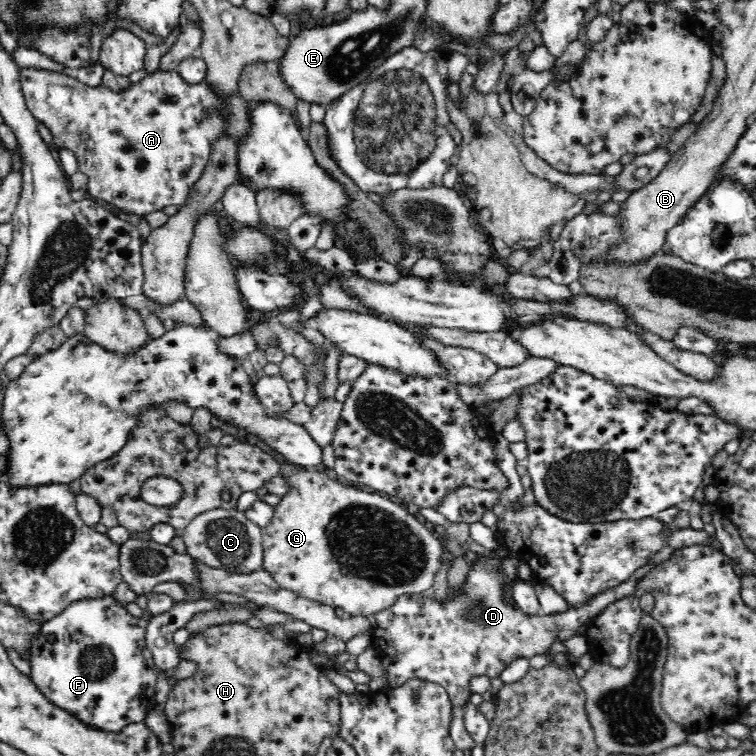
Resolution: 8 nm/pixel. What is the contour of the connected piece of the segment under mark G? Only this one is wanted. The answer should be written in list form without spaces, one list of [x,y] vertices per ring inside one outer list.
[[[276,454],[273,457],[282,464],[284,469],[283,476],[287,480],[294,482],[292,492],[285,494],[282,501],[276,507],[274,520],[262,529],[263,548],[262,564],[263,570],[282,587],[294,591],[297,595],[304,596],[310,600],[315,600],[332,608],[342,608],[347,616],[372,618],[380,611],[392,606],[396,602],[396,597],[400,594],[418,593],[424,594],[432,591],[434,577],[441,565],[441,555],[446,553],[438,538],[437,530],[426,524],[419,516],[409,514],[399,503],[391,502],[387,496],[380,496],[376,492],[348,485],[327,472],[310,473],[306,469],[298,469],[295,465],[285,462],[283,458]]]

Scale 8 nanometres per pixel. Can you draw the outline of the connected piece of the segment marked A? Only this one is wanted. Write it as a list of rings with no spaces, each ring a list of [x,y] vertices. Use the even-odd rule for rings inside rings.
[[[22,67],[21,85],[25,92],[25,101],[28,108],[32,111],[32,114],[37,118],[38,122],[45,123],[51,131],[54,140],[53,146],[67,146],[76,154],[79,170],[89,178],[87,183],[88,195],[105,200],[112,204],[112,206],[120,208],[126,214],[134,214],[134,216],[143,217],[152,212],[162,211],[163,207],[172,206],[172,204],[178,207],[182,206],[187,201],[194,185],[202,178],[204,172],[206,172],[206,168],[210,164],[211,152],[215,149],[219,140],[230,139],[230,141],[234,141],[234,146],[240,150],[241,146],[250,138],[250,135],[253,135],[253,128],[256,127],[256,124],[253,124],[253,112],[256,110],[258,104],[250,101],[237,85],[231,89],[231,92],[221,92],[217,86],[213,86],[205,78],[202,78],[200,82],[194,82],[192,84],[177,70],[168,72],[154,71],[139,82],[131,83],[128,88],[124,88],[120,92],[114,92],[114,90],[102,84],[94,87],[88,86],[80,82],[72,73],[65,74],[64,72],[57,73],[45,69],[35,69],[34,67]]]

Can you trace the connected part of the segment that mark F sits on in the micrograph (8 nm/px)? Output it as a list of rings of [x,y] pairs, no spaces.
[[[114,593],[108,594],[108,596],[86,596],[80,598],[80,600],[74,600],[70,606],[67,606],[62,612],[59,612],[56,616],[49,618],[45,622],[44,633],[45,638],[40,640],[41,642],[37,647],[37,652],[33,656],[33,662],[30,662],[30,677],[38,685],[38,688],[41,688],[42,692],[45,692],[46,696],[50,697],[50,700],[53,700],[56,704],[60,704],[62,708],[69,709],[70,712],[76,712],[78,717],[81,717],[82,720],[89,721],[90,724],[101,725],[102,728],[116,732],[116,730],[122,730],[126,724],[146,718],[148,711],[157,706],[157,688],[155,684],[160,668],[154,662],[153,654],[147,642],[147,621],[142,616],[130,614],[124,603],[118,600]]]

